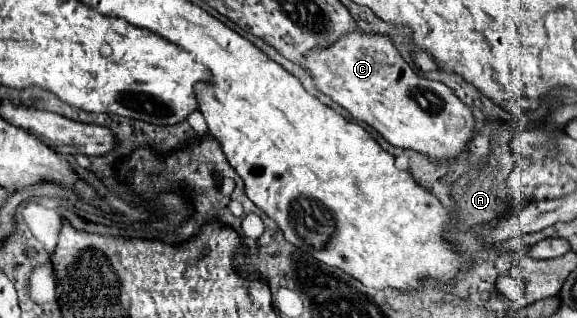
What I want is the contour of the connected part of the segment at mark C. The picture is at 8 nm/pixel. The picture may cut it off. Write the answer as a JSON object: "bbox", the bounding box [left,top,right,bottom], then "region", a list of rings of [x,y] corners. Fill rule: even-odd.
{"bbox":[304,31,476,163],"region":[[[350,31],[330,47],[312,47],[306,51],[304,65],[316,89],[342,105],[356,121],[368,123],[394,147],[414,149],[428,155],[434,163],[444,163],[460,155],[464,143],[476,131],[470,107],[444,83],[416,73],[386,33]]]}

